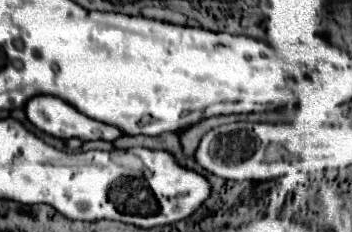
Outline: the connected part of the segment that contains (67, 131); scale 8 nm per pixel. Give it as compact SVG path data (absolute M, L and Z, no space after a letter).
M35 96L27 102L27 118L33 126L39 130L67 140L67 138L79 138L79 140L117 140L123 136L123 132L111 124L97 122L85 114L81 114L77 108L69 106L57 96Z

